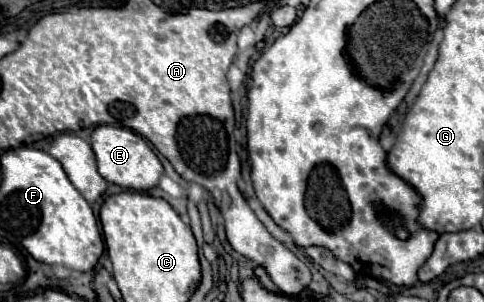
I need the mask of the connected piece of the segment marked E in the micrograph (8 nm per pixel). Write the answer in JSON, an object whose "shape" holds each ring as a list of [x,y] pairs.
{"shape":[[[97,125],[91,133],[91,147],[97,157],[97,169],[99,173],[119,187],[127,187],[133,191],[147,191],[159,183],[159,177],[163,175],[163,165],[157,159],[157,155],[151,151],[151,147],[145,143],[145,139],[125,127],[111,127],[111,125]]]}

